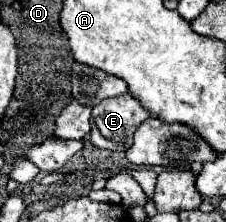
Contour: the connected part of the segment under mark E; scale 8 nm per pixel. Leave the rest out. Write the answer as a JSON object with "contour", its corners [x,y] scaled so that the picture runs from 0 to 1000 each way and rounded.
{"contour":[[[575,414],[469,441],[407,486],[398,640],[425,667],[566,676],[593,586],[646,532],[664,532],[664,505]]]}

